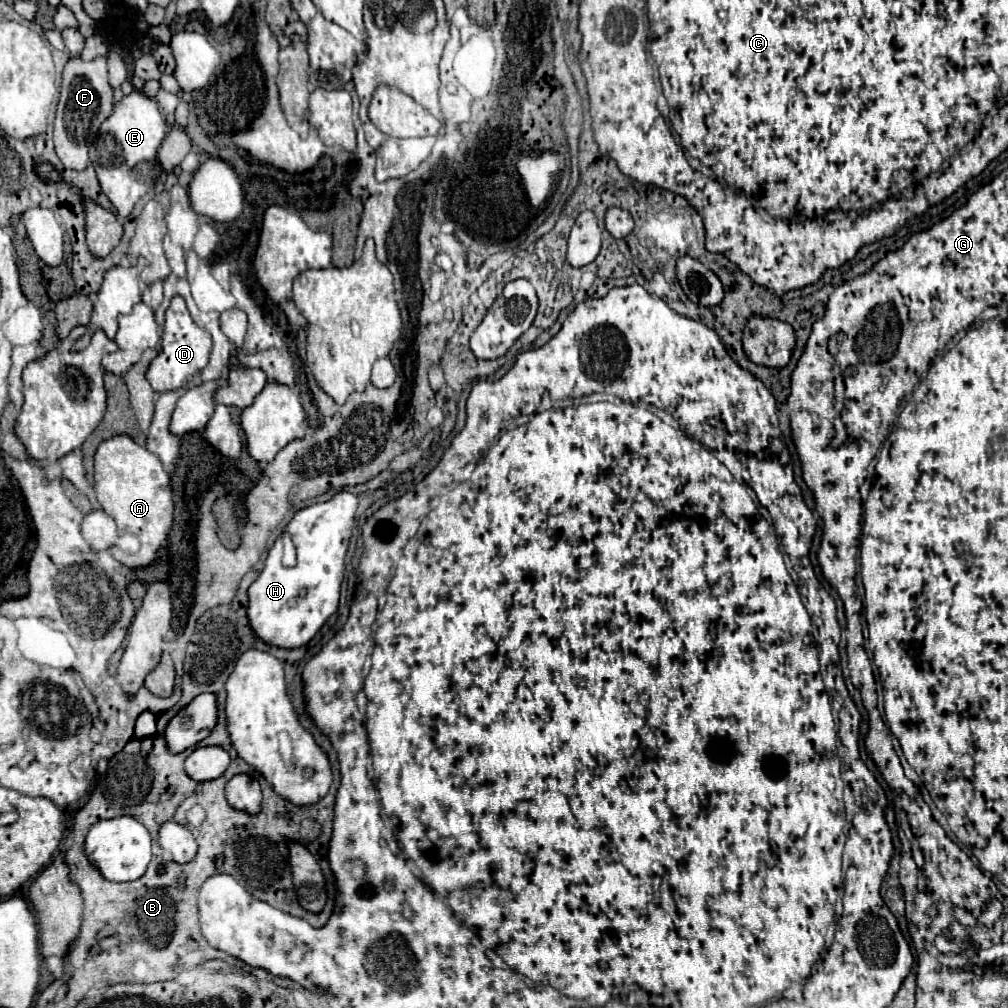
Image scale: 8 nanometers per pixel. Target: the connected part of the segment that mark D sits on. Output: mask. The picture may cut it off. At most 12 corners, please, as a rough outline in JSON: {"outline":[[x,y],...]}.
{"outline":[[181,296],[165,310],[155,392],[177,390],[209,362],[211,336]]}

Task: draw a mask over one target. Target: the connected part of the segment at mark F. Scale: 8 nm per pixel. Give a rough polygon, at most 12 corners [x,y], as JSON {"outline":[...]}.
{"outline":[[103,56],[71,58],[53,130],[67,168],[89,164],[89,146],[111,114]]}

